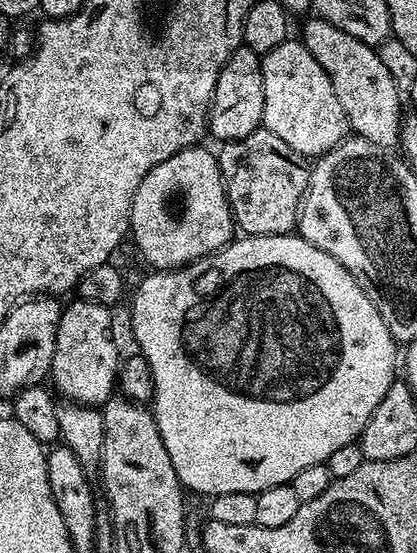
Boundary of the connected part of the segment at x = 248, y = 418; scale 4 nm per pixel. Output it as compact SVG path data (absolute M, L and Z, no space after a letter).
M298 234L285 236L249 236L232 239L217 252L210 252L200 260L192 260L181 268L155 270L135 288L131 296L131 332L139 343L138 351L149 362L153 374L153 411L161 442L169 450L169 462L177 470L177 478L188 493L200 492L204 498L233 494L234 492L254 492L269 490L273 486L290 484L301 470L309 466L326 464L329 454L341 446L349 446L358 441L365 430L373 410L377 410L385 390L397 379L397 341L389 334L389 326L381 322L377 306L369 302L365 290L325 250L317 250L309 241Z

